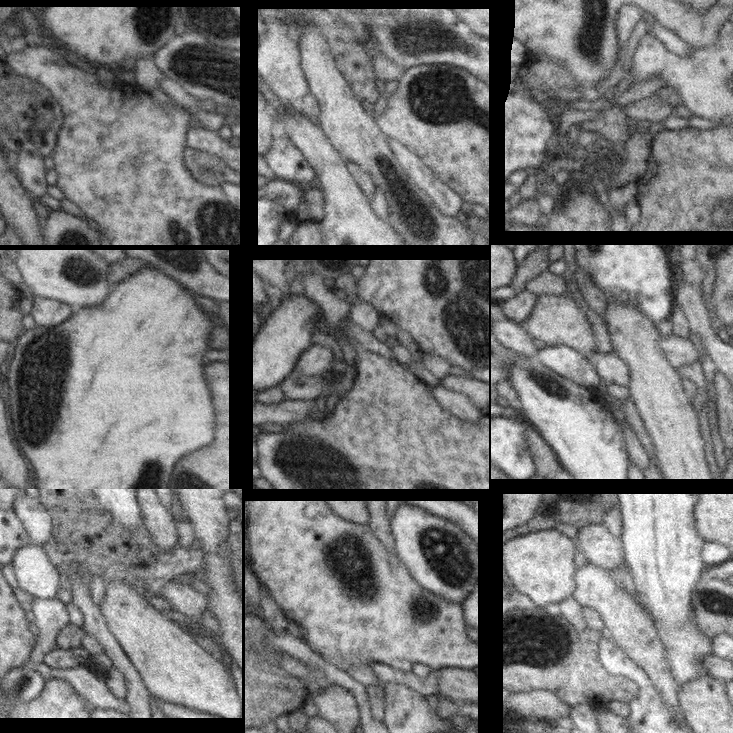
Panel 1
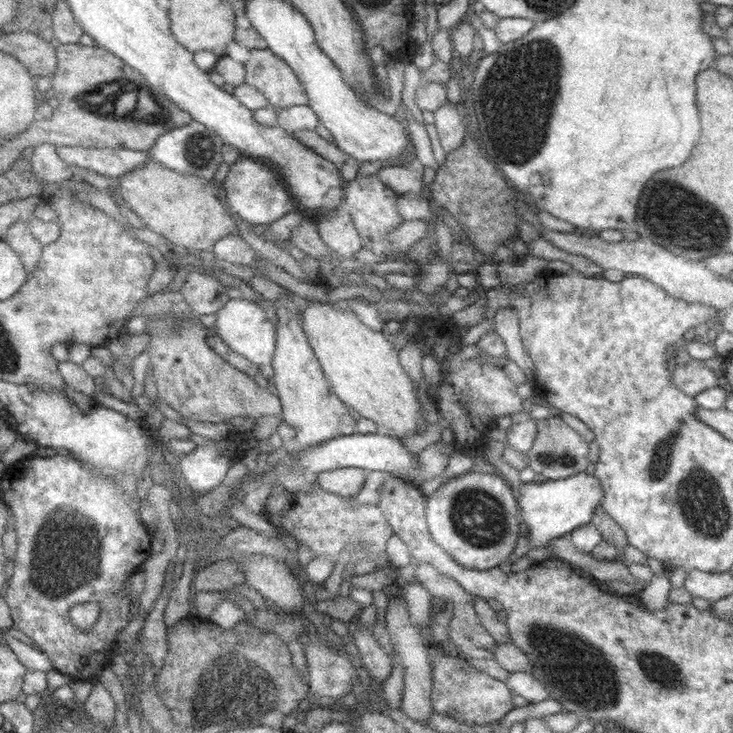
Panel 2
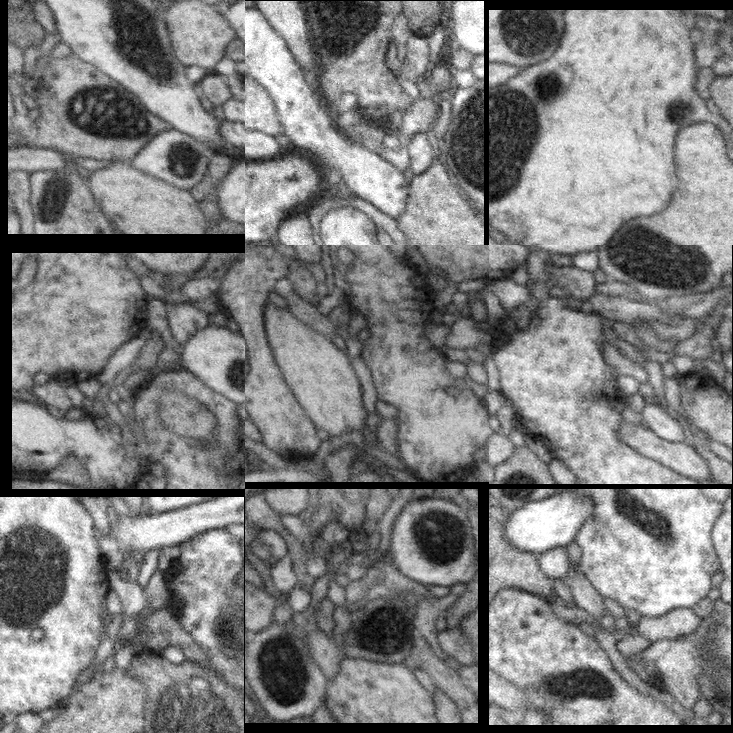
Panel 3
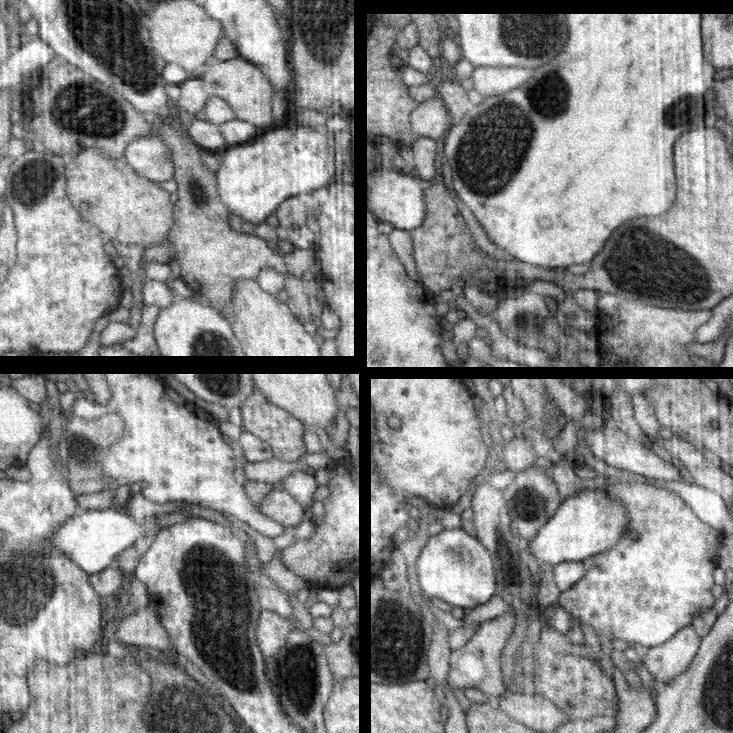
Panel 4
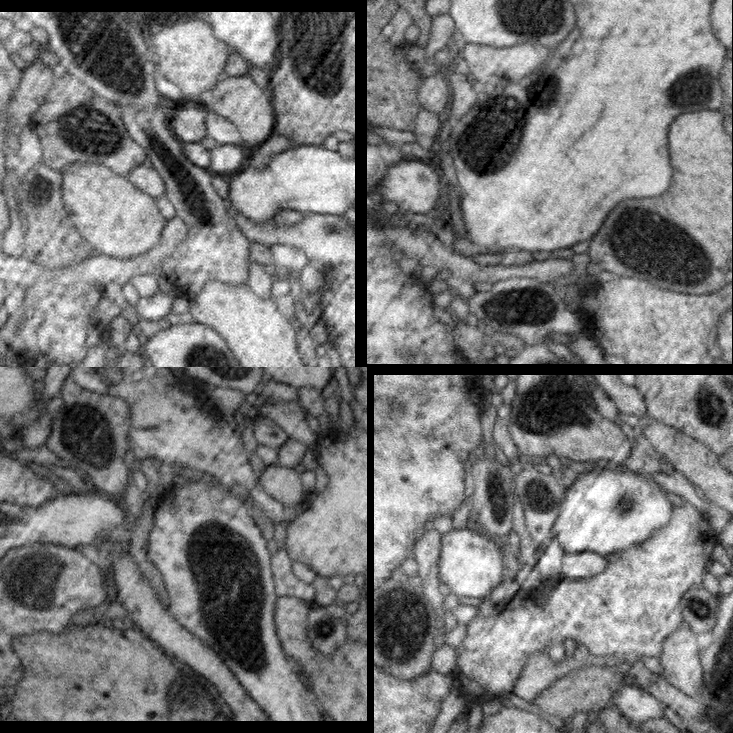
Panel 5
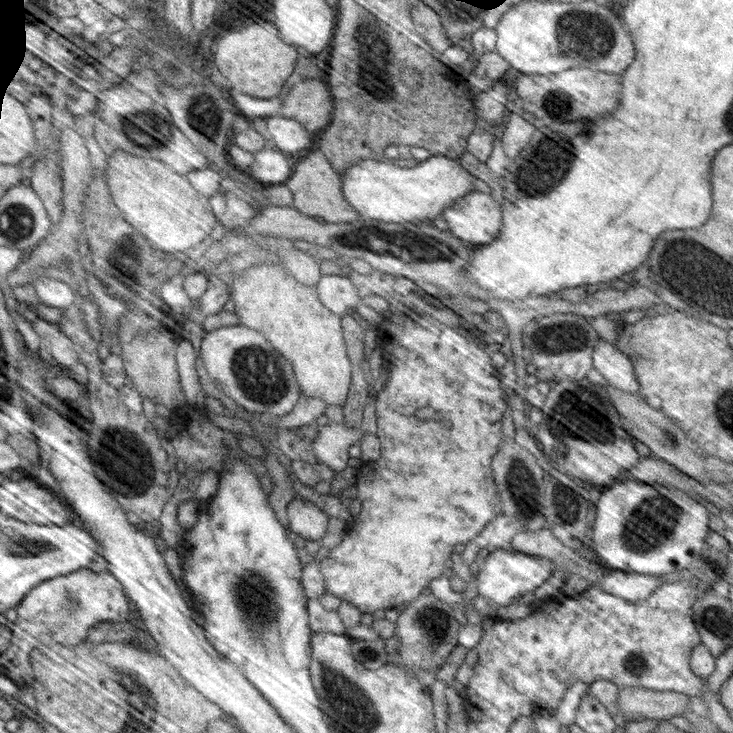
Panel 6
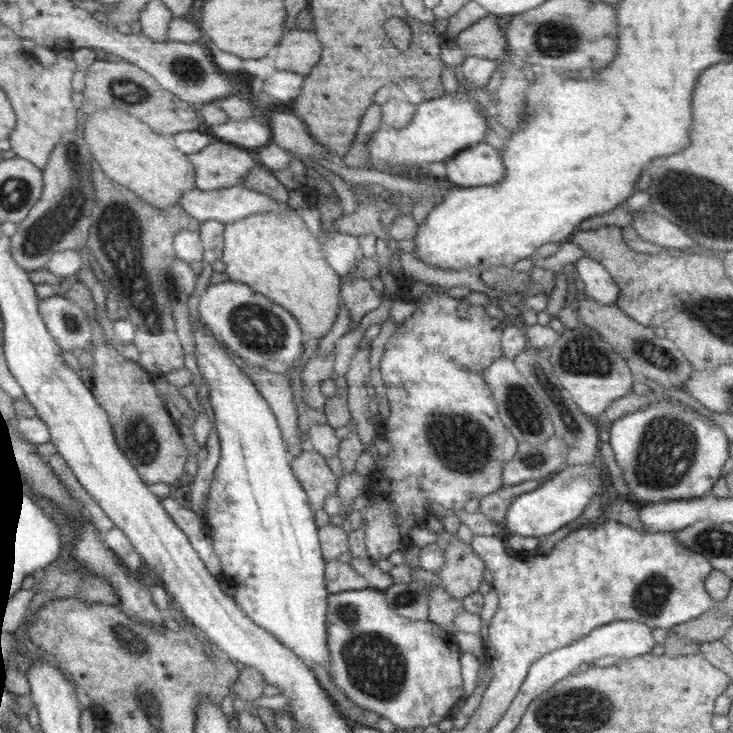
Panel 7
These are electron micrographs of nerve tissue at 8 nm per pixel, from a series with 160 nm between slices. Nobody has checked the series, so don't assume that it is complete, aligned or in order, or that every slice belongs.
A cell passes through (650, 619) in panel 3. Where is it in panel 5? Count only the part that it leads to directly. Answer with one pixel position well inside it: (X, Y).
(680, 662)

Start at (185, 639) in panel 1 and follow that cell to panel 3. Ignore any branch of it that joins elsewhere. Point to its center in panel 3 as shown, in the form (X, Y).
(318, 374)

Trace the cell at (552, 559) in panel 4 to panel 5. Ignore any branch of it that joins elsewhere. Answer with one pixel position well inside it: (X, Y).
(603, 511)

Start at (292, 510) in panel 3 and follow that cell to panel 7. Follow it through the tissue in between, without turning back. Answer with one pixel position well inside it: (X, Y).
(311, 468)

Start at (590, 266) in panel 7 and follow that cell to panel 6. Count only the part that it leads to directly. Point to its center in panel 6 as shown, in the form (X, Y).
(616, 368)

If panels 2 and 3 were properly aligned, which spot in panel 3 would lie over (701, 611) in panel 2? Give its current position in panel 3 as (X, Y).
(659, 643)

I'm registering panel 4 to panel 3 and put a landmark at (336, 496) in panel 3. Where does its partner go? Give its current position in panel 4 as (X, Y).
(339, 514)

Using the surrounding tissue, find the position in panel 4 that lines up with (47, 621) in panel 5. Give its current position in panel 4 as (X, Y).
(39, 640)

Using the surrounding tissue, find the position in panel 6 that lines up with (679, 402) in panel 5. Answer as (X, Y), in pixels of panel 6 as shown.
(710, 426)

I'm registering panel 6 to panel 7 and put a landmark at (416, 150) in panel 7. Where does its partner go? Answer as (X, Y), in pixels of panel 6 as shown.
(425, 202)

